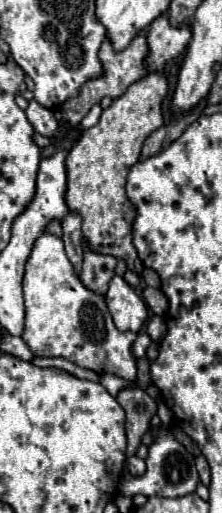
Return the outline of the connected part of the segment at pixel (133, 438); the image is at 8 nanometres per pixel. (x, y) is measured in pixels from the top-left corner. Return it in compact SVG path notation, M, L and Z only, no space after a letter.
M124 388L116 396L116 400L126 412L126 436L128 436L126 456L134 456L142 442L142 436L150 428L150 420L156 414L158 406L156 406L156 400L152 400L140 388Z

